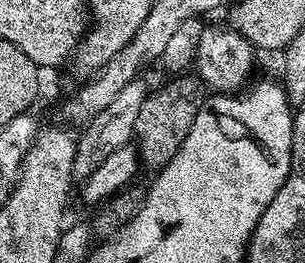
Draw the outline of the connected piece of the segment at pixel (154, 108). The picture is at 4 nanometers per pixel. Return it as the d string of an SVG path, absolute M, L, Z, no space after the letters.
M178 75L170 81L155 93L154 90L147 92L144 103L140 103L140 115L136 115L134 135L138 160L151 171L164 168L172 155L180 151L180 143L188 139L188 131L192 131L192 123L204 100L204 86L197 75Z

